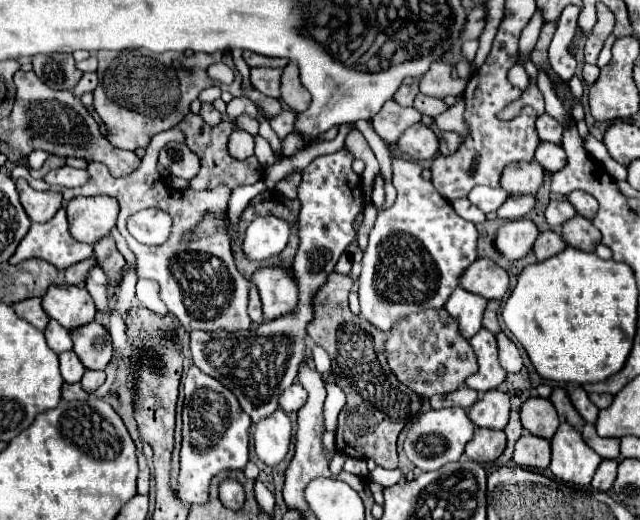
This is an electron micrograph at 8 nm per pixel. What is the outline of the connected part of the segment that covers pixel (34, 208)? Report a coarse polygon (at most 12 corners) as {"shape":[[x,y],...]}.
{"shape":[[16,180],[32,222],[50,220],[62,206],[60,192],[38,192]]}

